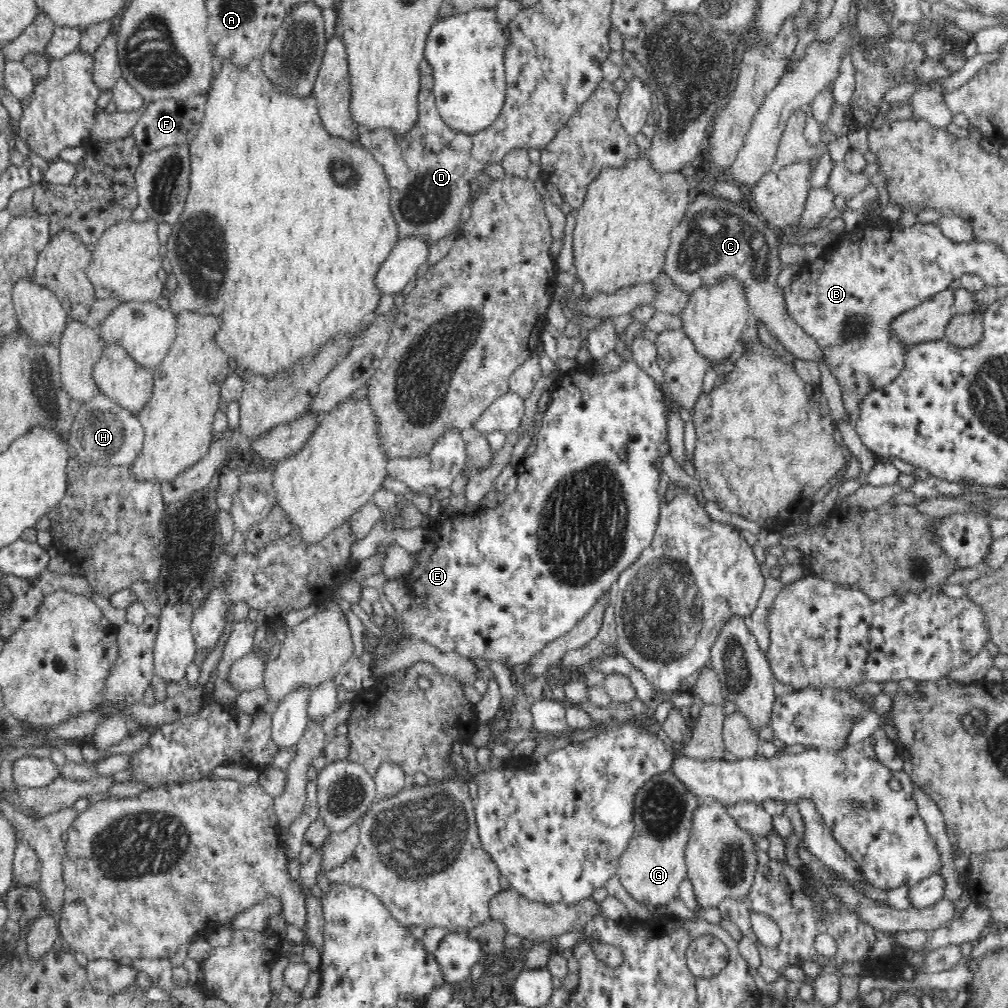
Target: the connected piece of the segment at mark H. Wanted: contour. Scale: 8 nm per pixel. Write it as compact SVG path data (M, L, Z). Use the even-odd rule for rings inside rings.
M103 393L82 403L72 424L69 442L74 459L94 465L130 465L143 454L145 431L138 414L115 404Z

